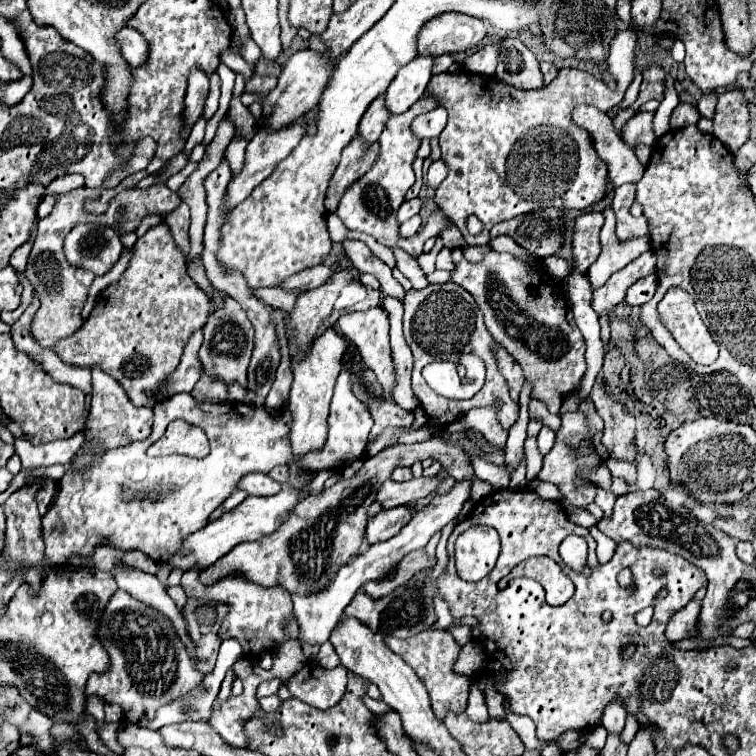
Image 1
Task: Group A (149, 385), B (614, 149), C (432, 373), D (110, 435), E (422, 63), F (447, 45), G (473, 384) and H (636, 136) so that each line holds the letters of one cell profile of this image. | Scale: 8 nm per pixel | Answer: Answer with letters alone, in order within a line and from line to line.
A
B
C G
D
E
F
H

